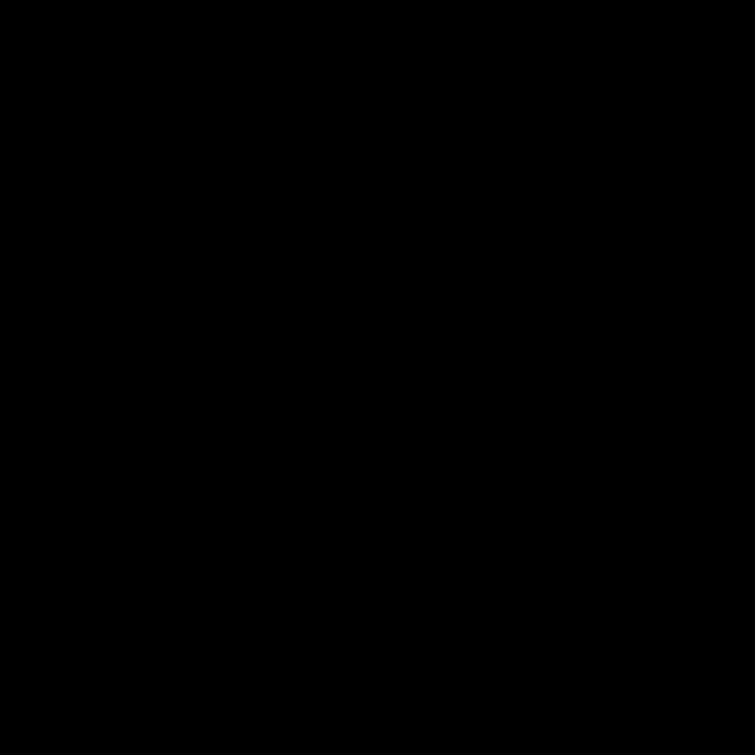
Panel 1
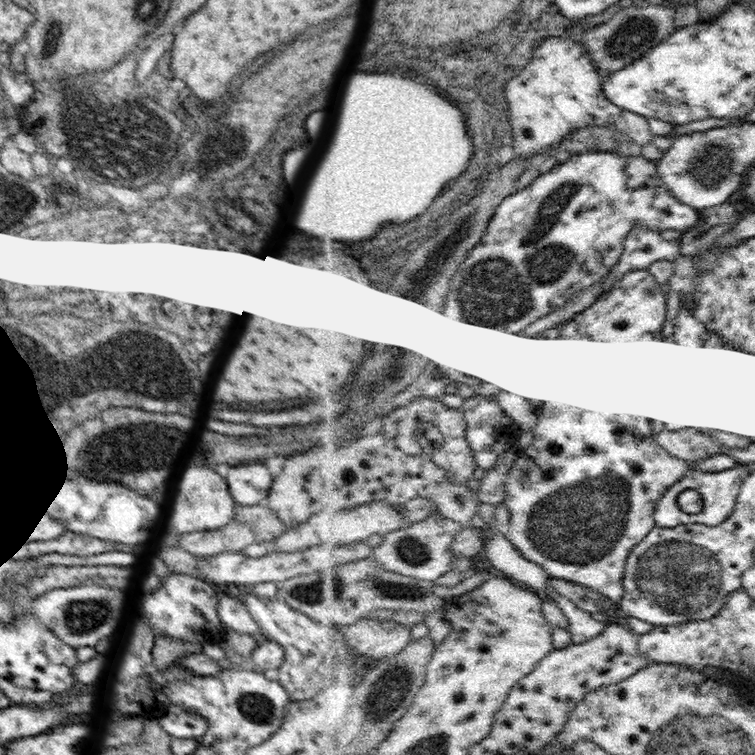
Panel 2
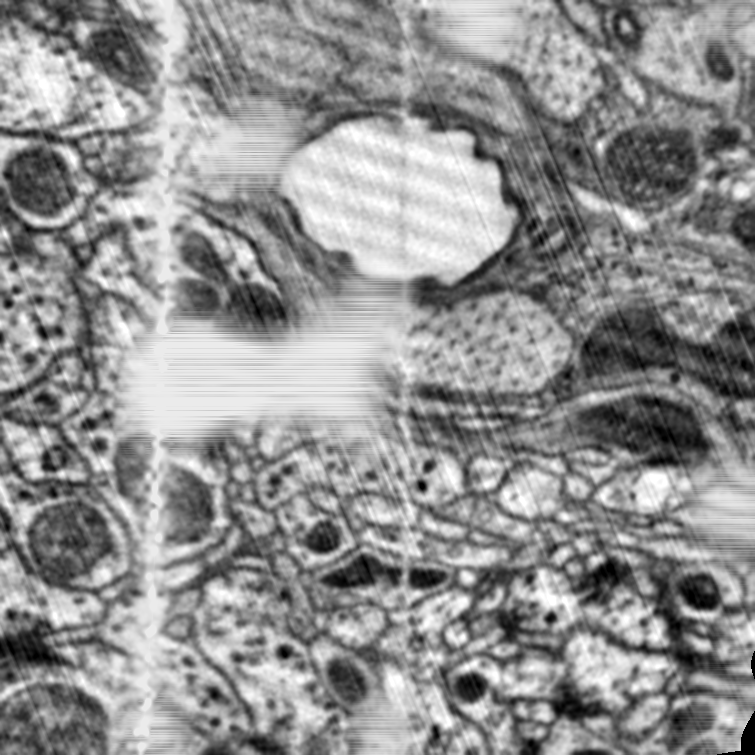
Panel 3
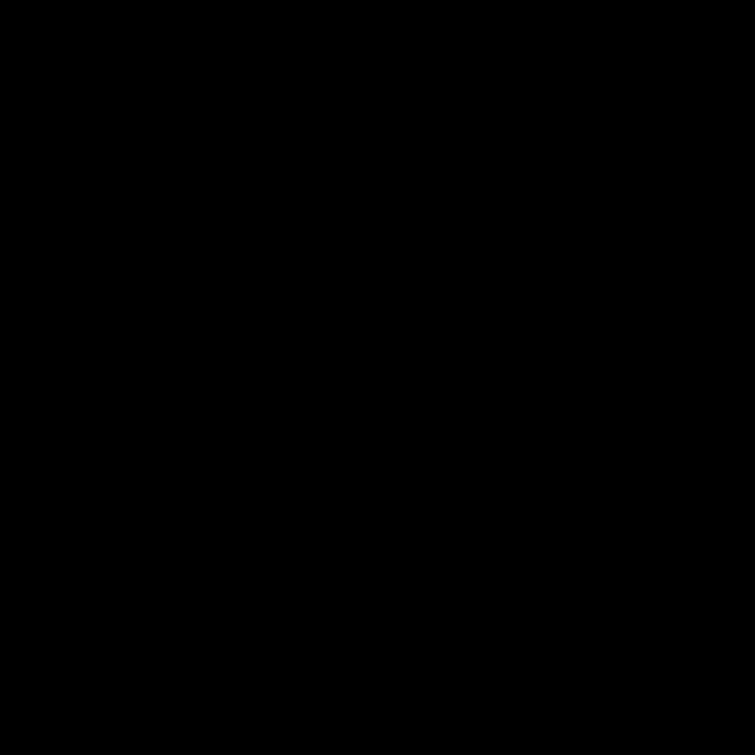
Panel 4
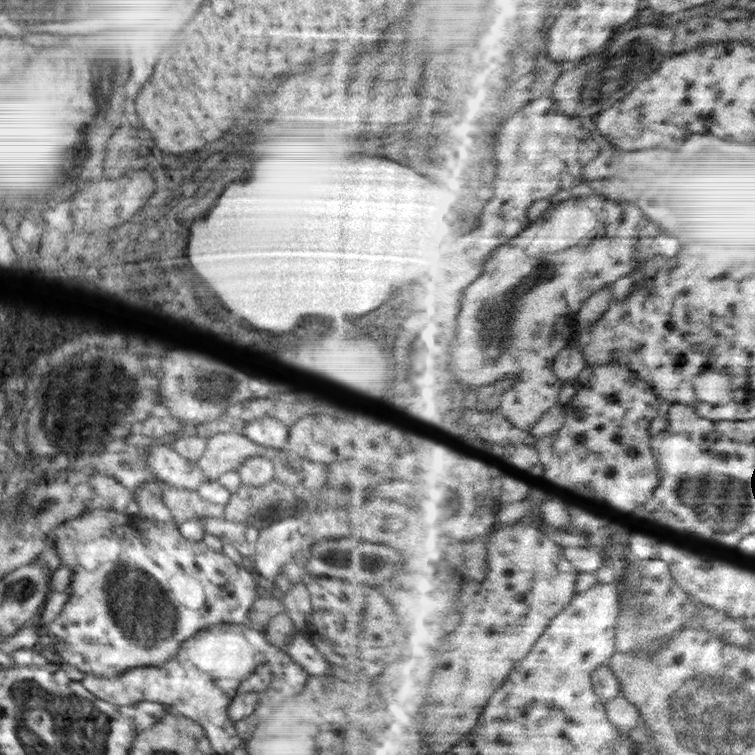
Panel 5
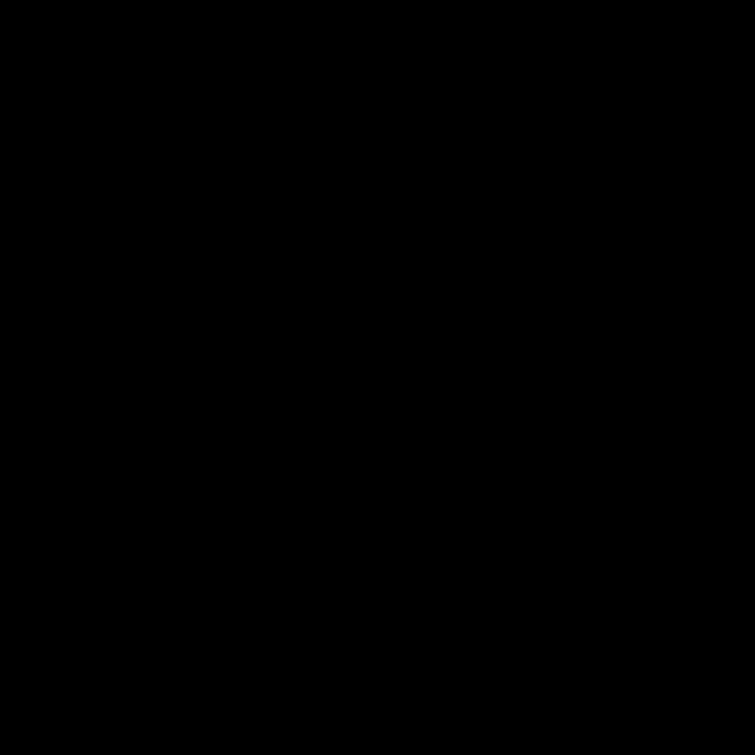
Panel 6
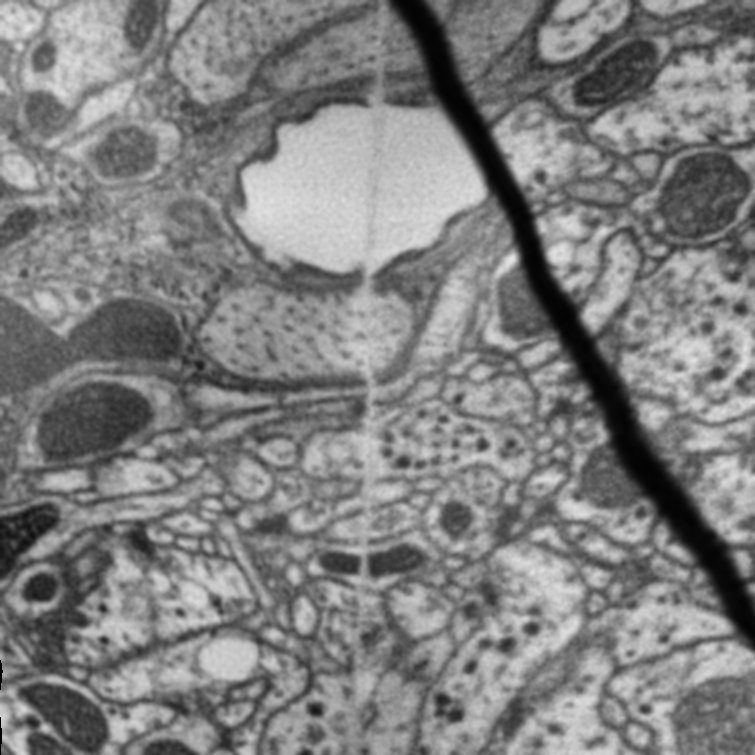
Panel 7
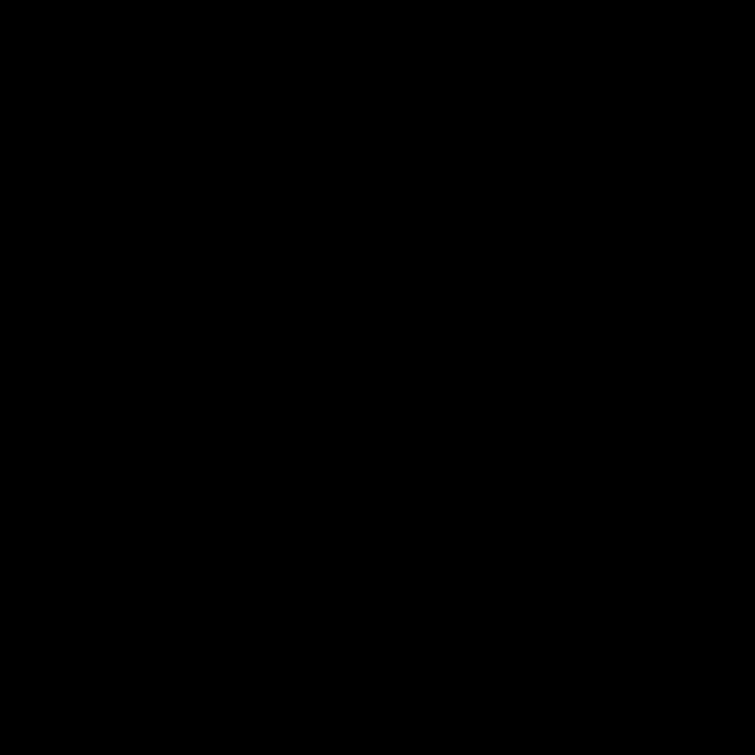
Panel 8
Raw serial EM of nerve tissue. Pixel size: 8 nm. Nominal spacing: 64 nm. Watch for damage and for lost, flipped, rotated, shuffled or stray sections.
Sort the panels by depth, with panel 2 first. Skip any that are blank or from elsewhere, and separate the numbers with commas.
2, 3, 7, 5

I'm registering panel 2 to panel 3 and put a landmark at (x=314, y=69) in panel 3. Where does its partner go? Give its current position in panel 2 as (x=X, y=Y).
(x=427, y=21)

